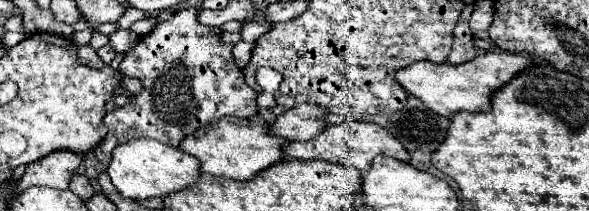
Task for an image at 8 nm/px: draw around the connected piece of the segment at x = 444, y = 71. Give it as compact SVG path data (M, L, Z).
M484 52L478 54L474 60L466 64L432 64L432 62L416 62L400 72L396 72L396 80L416 98L424 100L428 108L432 108L440 116L452 116L456 112L488 112L492 108L492 92L496 88L502 88L508 84L512 78L516 78L520 72L530 68L534 64L532 58L522 56L522 54L508 54L508 52Z

